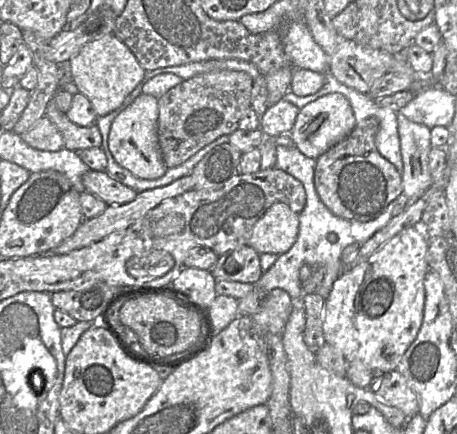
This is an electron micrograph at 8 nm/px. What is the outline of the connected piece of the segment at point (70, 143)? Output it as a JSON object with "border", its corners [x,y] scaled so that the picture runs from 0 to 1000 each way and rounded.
{"border":[[[112,226],[101,244],[98,265],[120,286],[131,302],[140,341],[155,348],[221,339],[223,313],[210,286],[177,293],[155,281],[142,260],[133,258]]]}

